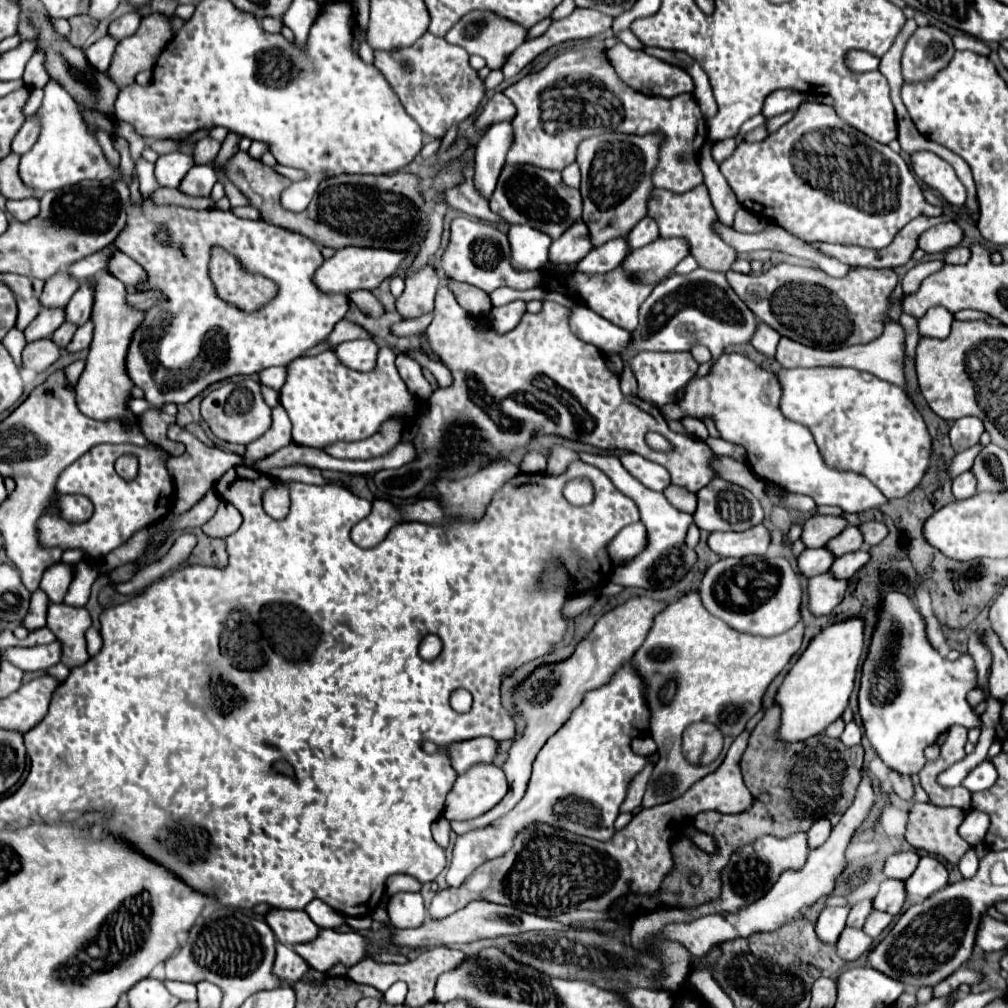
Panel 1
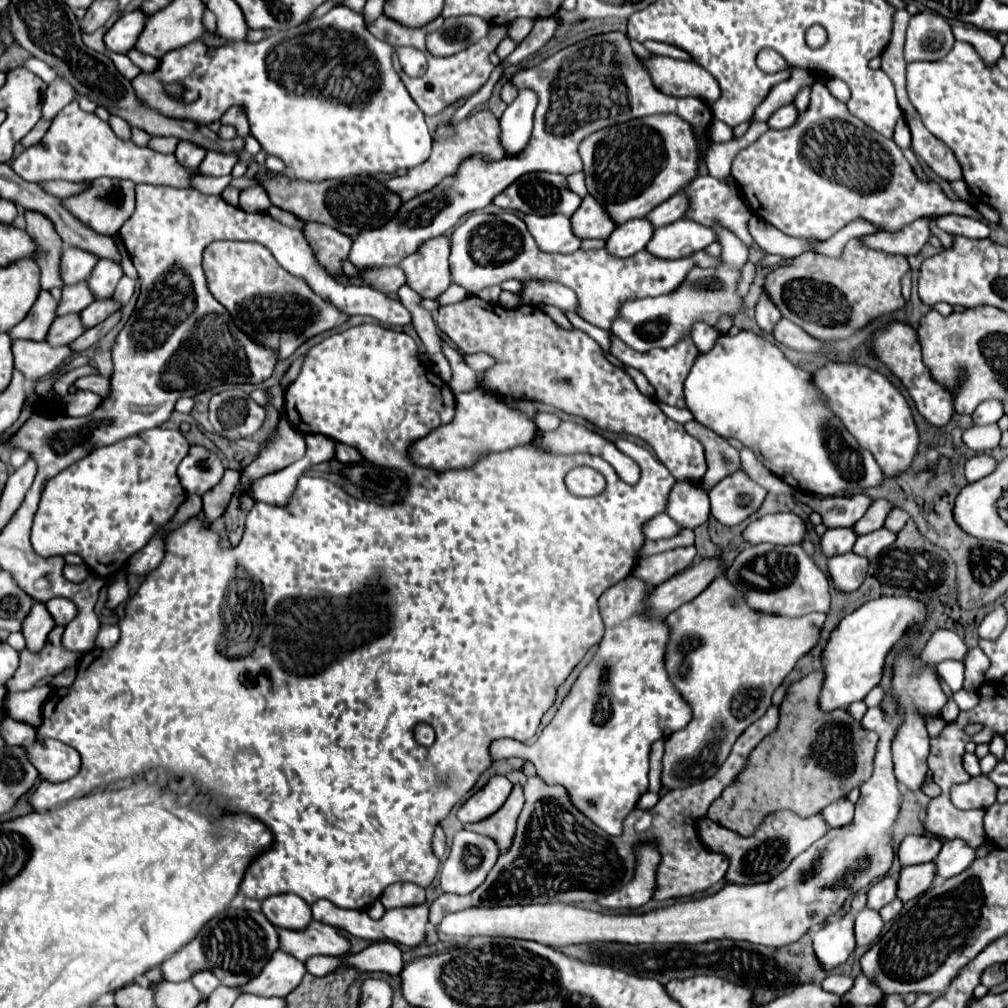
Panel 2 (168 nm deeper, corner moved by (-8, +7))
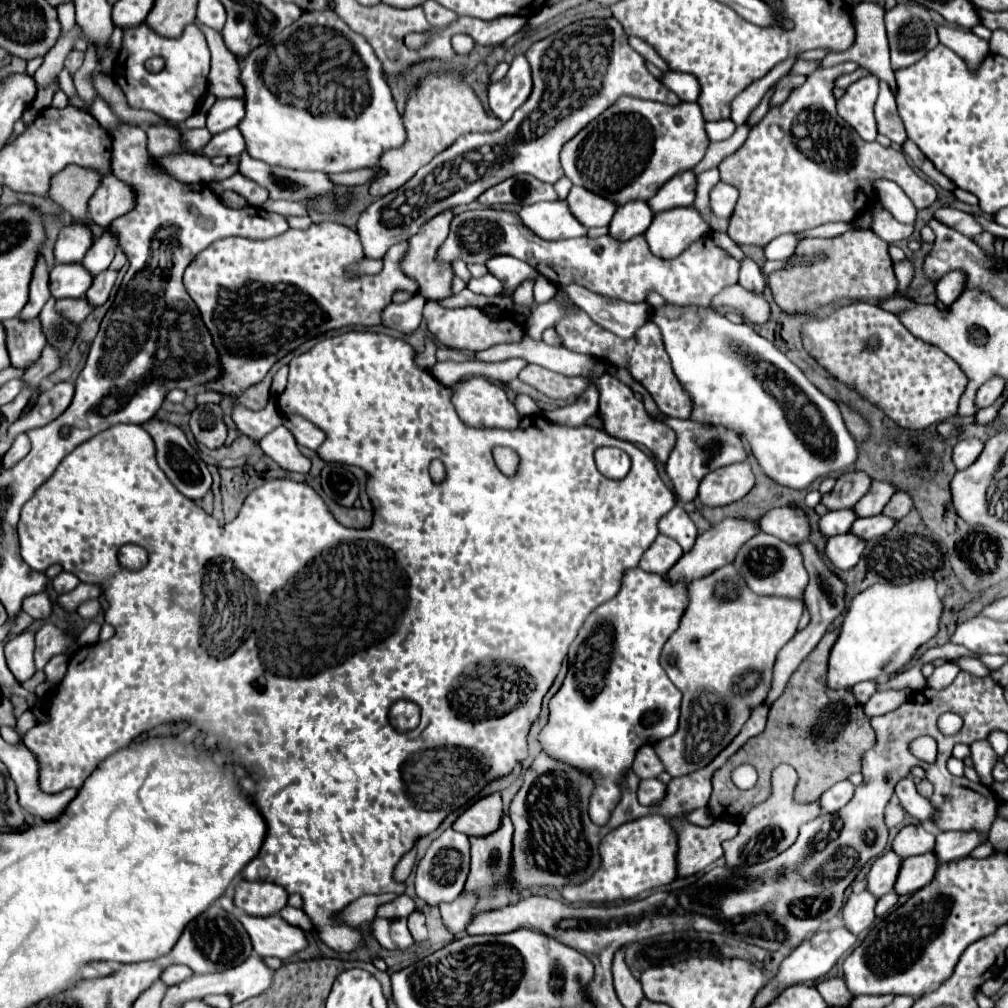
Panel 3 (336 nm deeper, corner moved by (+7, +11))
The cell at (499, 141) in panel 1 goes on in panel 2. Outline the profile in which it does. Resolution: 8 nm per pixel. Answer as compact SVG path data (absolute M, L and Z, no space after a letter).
M519 90L519 96L507 106L501 116L501 136L507 154L521 152L531 136L533 110L537 106L537 94L533 90Z

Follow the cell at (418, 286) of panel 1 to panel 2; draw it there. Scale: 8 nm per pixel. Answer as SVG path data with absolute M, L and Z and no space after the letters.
M439 236L427 240L423 248L407 256L399 266L407 276L407 284L423 298L441 296L451 284L449 272L449 238Z

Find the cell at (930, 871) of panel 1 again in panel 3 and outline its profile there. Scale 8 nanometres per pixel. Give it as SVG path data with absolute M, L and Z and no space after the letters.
M940 832L936 836L934 854L938 862L952 862L968 856L986 836L978 832Z

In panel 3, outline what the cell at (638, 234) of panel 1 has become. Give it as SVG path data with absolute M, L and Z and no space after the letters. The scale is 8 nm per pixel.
M680 172L680 176L674 176L668 180L654 198L648 200L648 206L654 214L672 210L672 208L684 208L692 206L694 200L694 188L696 188L696 176L688 172Z

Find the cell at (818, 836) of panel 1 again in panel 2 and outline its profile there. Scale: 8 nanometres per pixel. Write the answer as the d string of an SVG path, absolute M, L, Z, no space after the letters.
M839 798L833 804L829 804L821 814L825 816L825 820L827 820L827 824L831 828L839 828L839 826L843 826L843 824L847 824L847 822L853 820L855 804L849 802L847 798Z

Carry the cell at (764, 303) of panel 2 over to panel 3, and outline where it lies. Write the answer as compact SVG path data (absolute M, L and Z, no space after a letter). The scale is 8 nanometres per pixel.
M746 258L744 262L740 262L740 280L738 284L742 288L748 288L748 292L756 292L756 294L764 294L764 276L758 268L758 264L750 258Z

